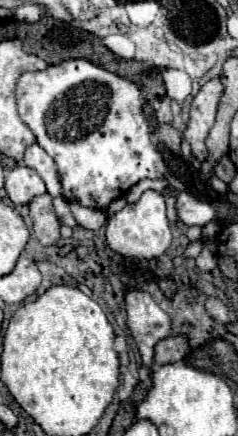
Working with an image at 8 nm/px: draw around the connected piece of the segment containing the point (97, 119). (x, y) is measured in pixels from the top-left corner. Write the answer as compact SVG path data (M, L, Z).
M84 58L22 74L16 84L16 104L22 122L42 146L26 148L22 164L42 176L52 198L64 196L68 202L104 210L140 180L166 174L164 158L150 140L138 86Z

